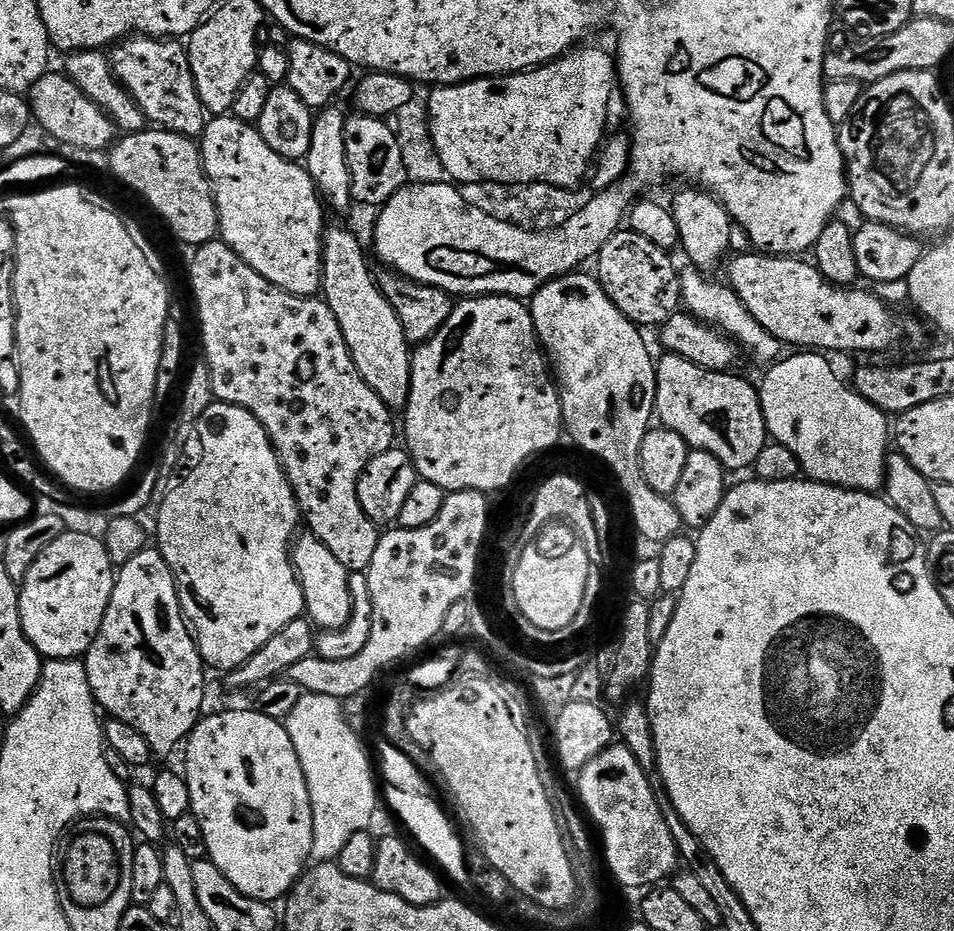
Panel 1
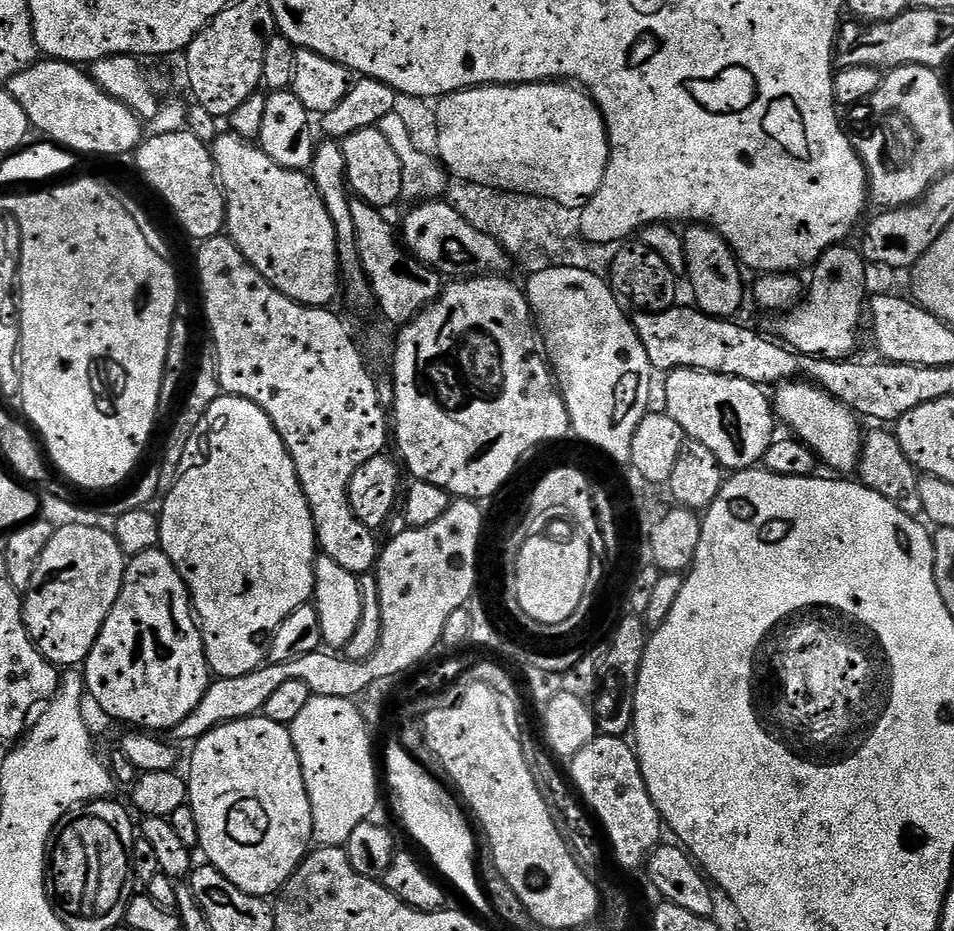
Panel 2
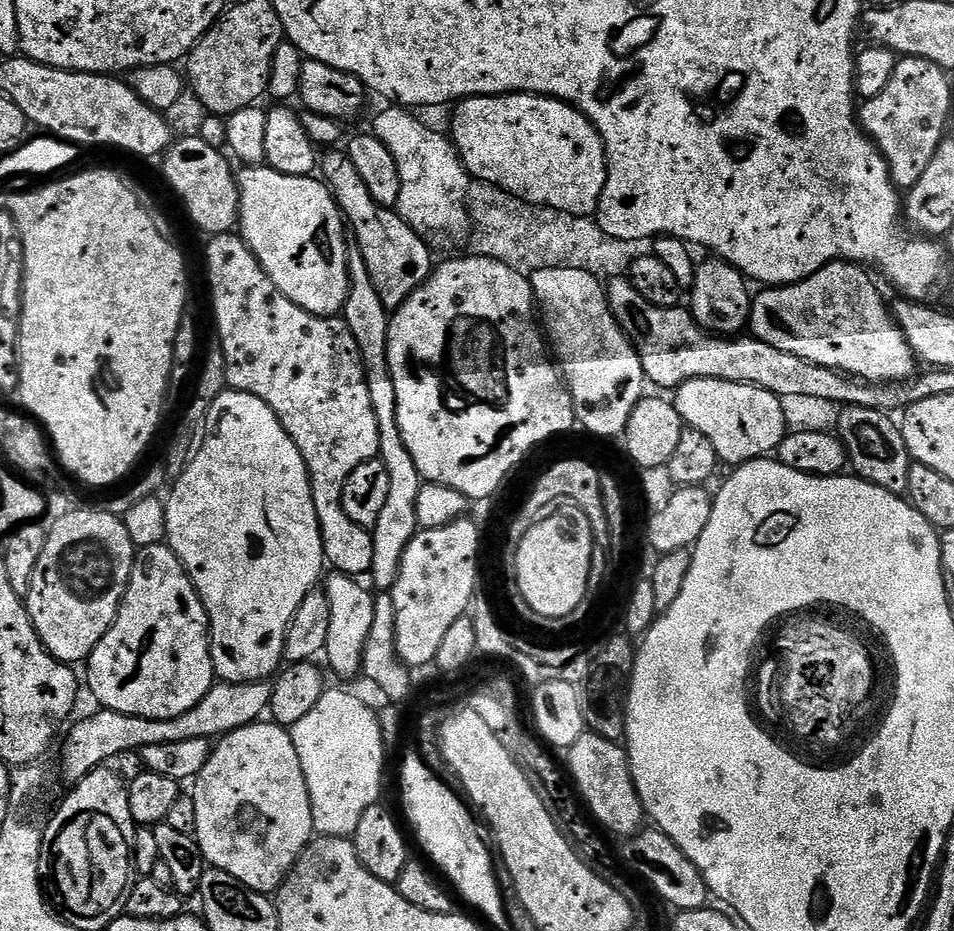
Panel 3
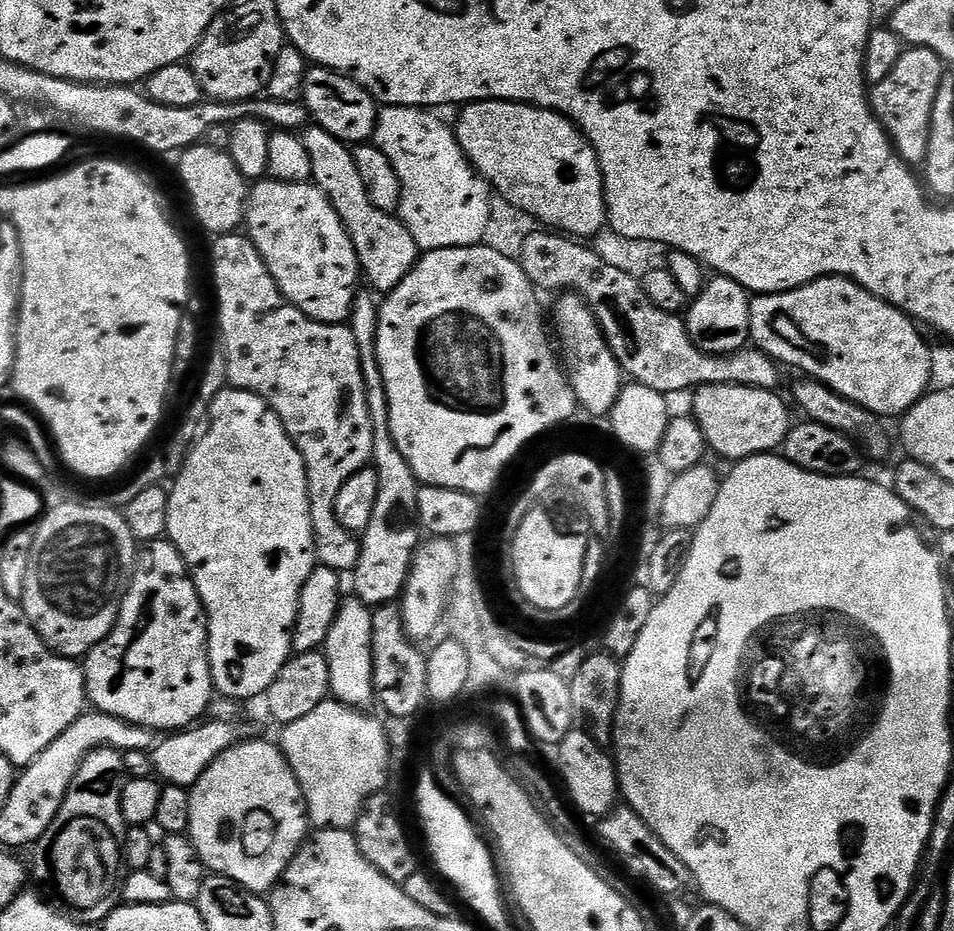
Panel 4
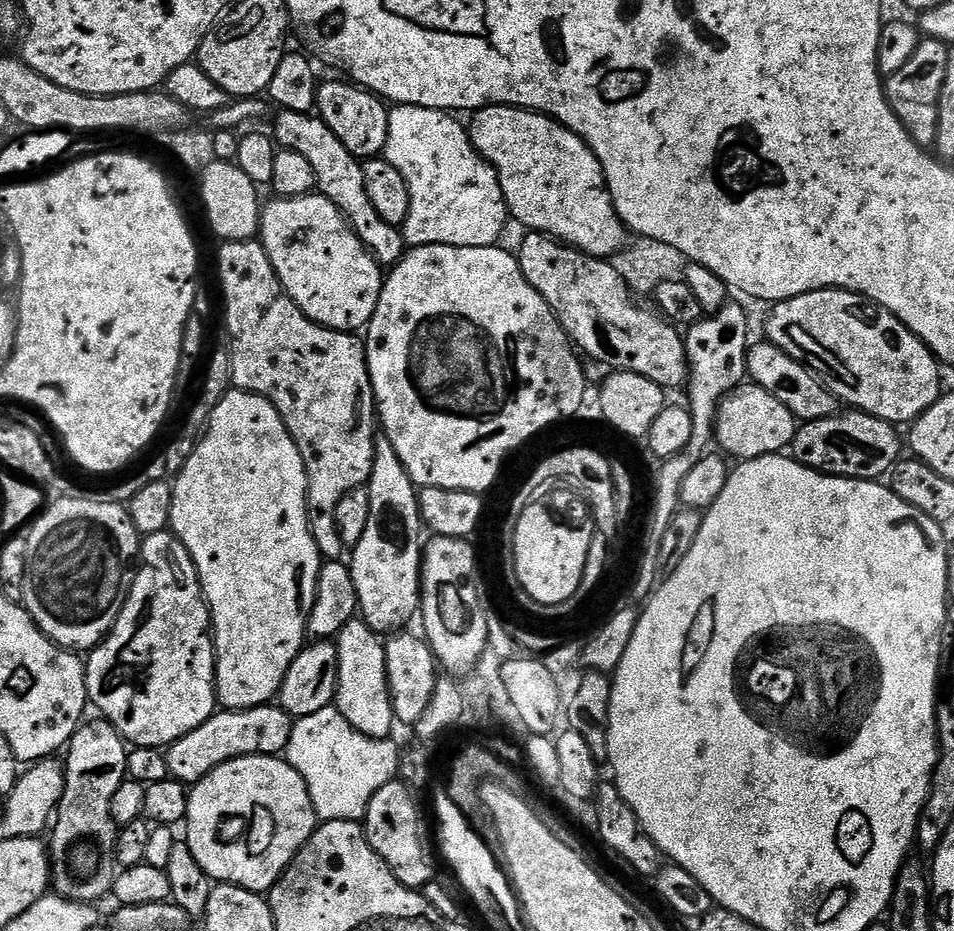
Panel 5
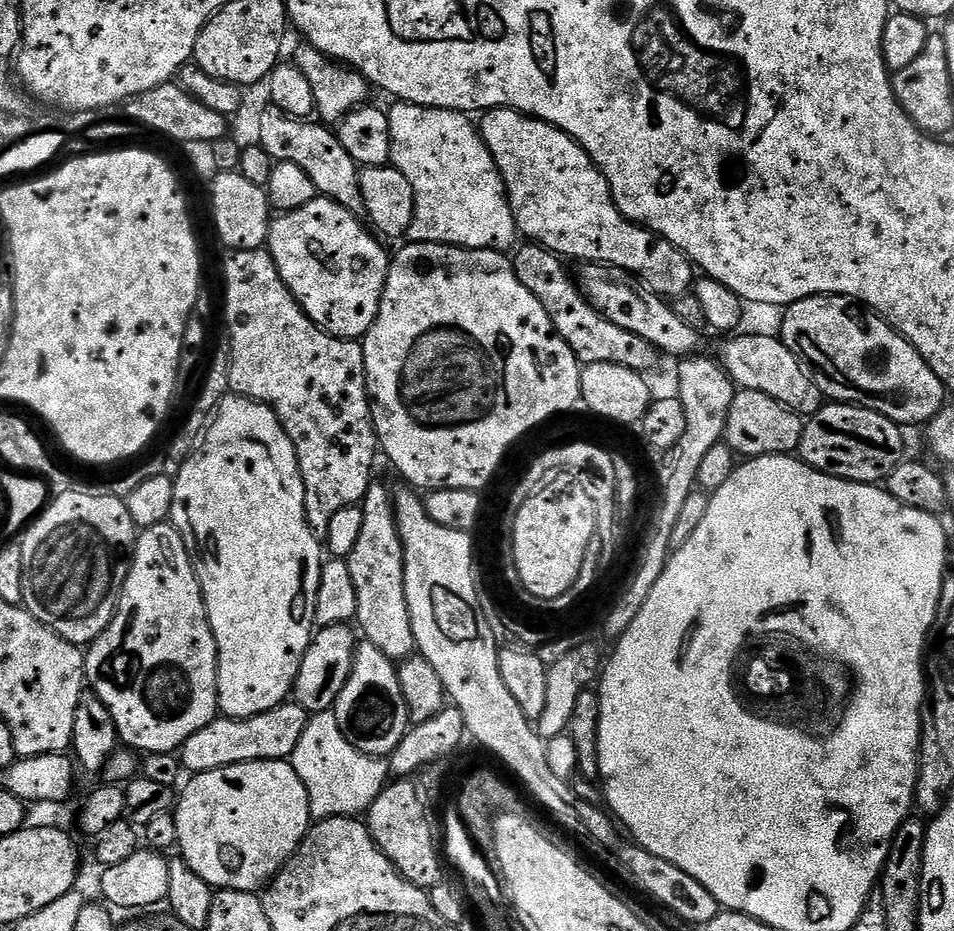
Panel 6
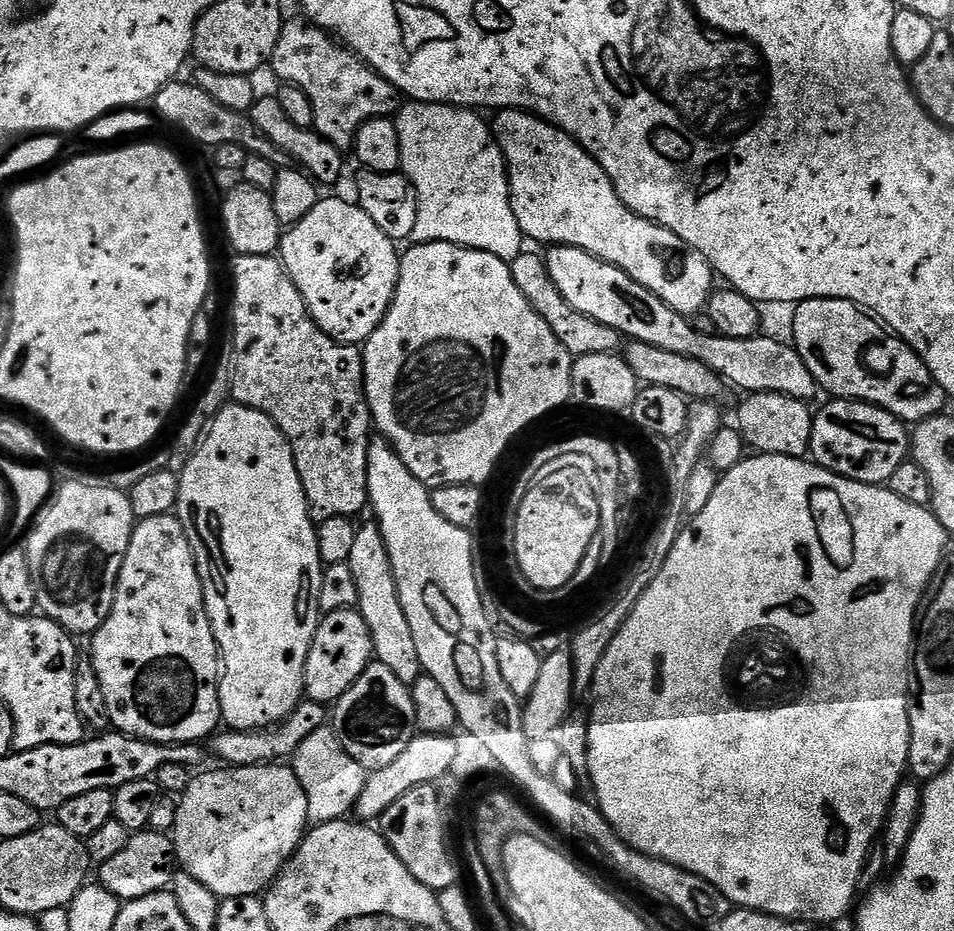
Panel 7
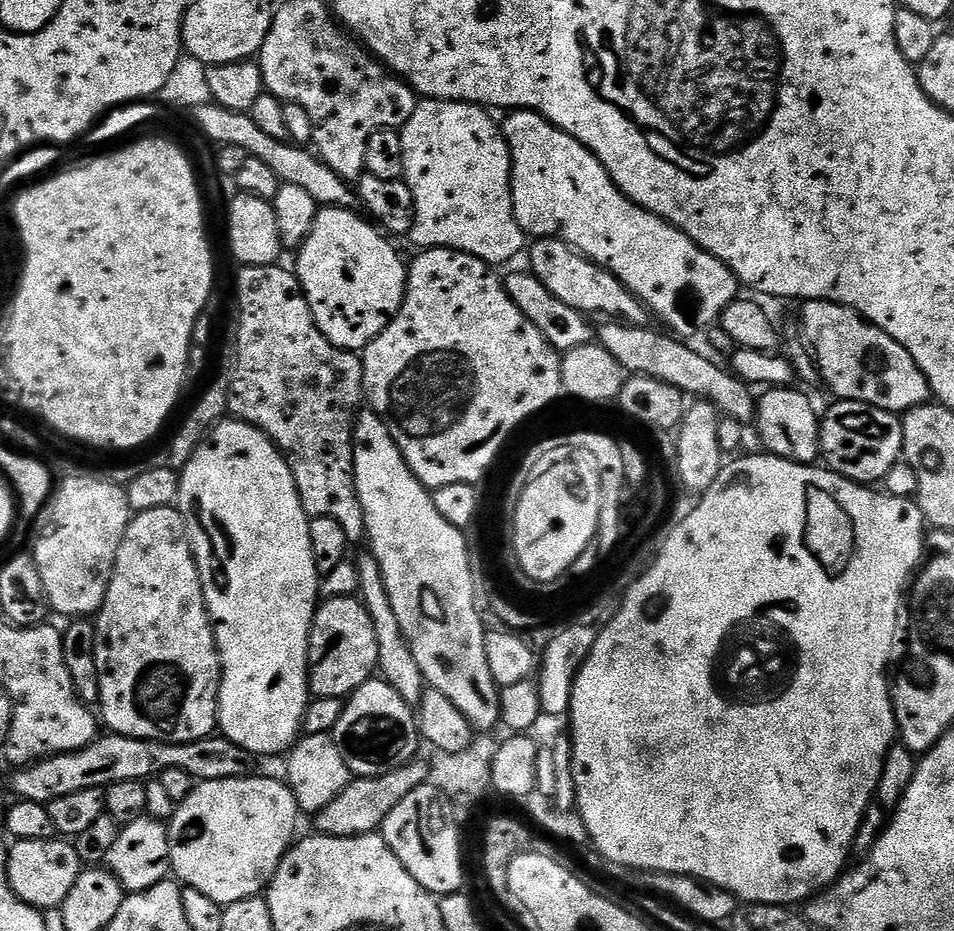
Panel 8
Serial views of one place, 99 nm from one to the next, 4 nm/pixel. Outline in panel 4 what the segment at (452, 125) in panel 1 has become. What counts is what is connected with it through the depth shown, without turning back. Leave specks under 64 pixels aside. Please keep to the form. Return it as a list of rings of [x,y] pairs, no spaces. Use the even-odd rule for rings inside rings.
[[[479,100],[461,107],[459,119],[454,124],[454,131],[456,141],[462,146],[466,158],[473,168],[488,181],[499,199],[518,206],[518,210],[530,214],[545,229],[555,230],[569,238],[588,238],[584,236],[595,238],[605,231],[608,223],[608,206],[604,202],[604,175],[600,172],[600,163],[596,157],[596,151],[592,148],[592,143],[584,137],[584,133],[571,120],[561,116],[559,112],[552,112],[549,108],[535,108],[533,104],[515,104],[512,100]]]

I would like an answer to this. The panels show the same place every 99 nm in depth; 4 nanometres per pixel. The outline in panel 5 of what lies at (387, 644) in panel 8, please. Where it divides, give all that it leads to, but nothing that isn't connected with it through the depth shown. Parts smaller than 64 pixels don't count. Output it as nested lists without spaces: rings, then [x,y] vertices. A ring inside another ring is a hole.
[[[383,434],[376,437],[374,466],[366,485],[370,494],[370,519],[366,521],[366,530],[362,539],[350,552],[350,567],[354,578],[354,590],[358,594],[359,615],[370,630],[381,634],[395,634],[407,629],[408,624],[420,610],[420,562],[422,559],[422,525],[420,523],[420,498],[416,483],[410,478],[398,450]]]

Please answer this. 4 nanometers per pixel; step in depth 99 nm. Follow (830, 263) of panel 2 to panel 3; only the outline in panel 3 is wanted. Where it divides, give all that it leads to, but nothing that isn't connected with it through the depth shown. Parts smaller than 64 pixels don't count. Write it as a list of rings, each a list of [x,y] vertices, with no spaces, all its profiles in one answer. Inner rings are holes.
[[[835,260],[797,284],[768,286],[760,293],[757,291],[752,302],[751,335],[774,346],[774,350],[798,354],[798,358],[806,358],[806,362],[832,368],[870,384],[895,384],[898,380],[909,379],[918,368],[916,355],[896,325],[889,305],[884,305],[875,282],[864,272],[867,271],[859,264]]]

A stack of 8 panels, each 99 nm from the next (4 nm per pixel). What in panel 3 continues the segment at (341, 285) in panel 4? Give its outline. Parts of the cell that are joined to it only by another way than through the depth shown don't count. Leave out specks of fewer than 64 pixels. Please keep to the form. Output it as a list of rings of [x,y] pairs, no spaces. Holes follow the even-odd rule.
[[[244,166],[239,169],[240,218],[238,232],[262,266],[262,270],[302,310],[315,316],[335,317],[343,313],[348,297],[348,245],[346,225],[340,207],[334,202],[328,185],[315,175],[278,174],[267,166]]]

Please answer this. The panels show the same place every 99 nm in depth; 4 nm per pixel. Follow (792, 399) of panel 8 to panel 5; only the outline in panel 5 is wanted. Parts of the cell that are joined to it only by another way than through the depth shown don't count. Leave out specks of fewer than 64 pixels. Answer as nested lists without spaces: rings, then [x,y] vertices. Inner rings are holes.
[[[745,382],[729,392],[716,411],[714,440],[717,445],[720,443],[721,453],[737,456],[735,459],[743,462],[783,453],[796,436],[797,427],[796,417],[778,402],[778,398],[774,398],[774,394],[762,390],[757,384]]]

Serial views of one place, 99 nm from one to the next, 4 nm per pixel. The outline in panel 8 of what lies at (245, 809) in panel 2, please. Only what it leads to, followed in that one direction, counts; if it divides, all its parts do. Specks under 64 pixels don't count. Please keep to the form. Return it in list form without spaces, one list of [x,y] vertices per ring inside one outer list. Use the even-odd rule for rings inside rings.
[[[253,774],[225,780],[201,780],[190,798],[177,803],[168,824],[171,871],[181,885],[202,890],[206,898],[214,898],[214,902],[225,906],[261,895],[272,881],[282,858],[292,847],[297,835],[296,819],[301,819],[301,816],[292,789],[283,779]]]

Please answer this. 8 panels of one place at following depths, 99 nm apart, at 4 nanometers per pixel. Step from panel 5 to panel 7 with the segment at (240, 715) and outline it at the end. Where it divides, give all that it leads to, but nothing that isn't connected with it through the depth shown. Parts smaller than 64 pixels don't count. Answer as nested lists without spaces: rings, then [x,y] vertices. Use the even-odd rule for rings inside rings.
[[[307,698],[301,699],[290,715],[280,724],[270,728],[261,728],[258,732],[233,732],[220,730],[211,737],[212,752],[220,759],[221,765],[230,768],[254,768],[257,764],[291,761],[292,755],[314,734],[314,730],[322,730],[329,723],[330,712],[327,707]]]

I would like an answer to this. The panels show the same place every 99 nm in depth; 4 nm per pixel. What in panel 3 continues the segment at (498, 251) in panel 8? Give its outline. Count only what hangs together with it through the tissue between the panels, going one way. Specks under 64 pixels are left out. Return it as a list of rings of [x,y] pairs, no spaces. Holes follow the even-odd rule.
[[[388,106],[373,122],[371,131],[394,154],[400,193],[395,211],[417,234],[425,238],[452,236],[469,227],[468,186],[470,177],[456,152],[456,145],[443,132],[428,129],[403,106]]]

